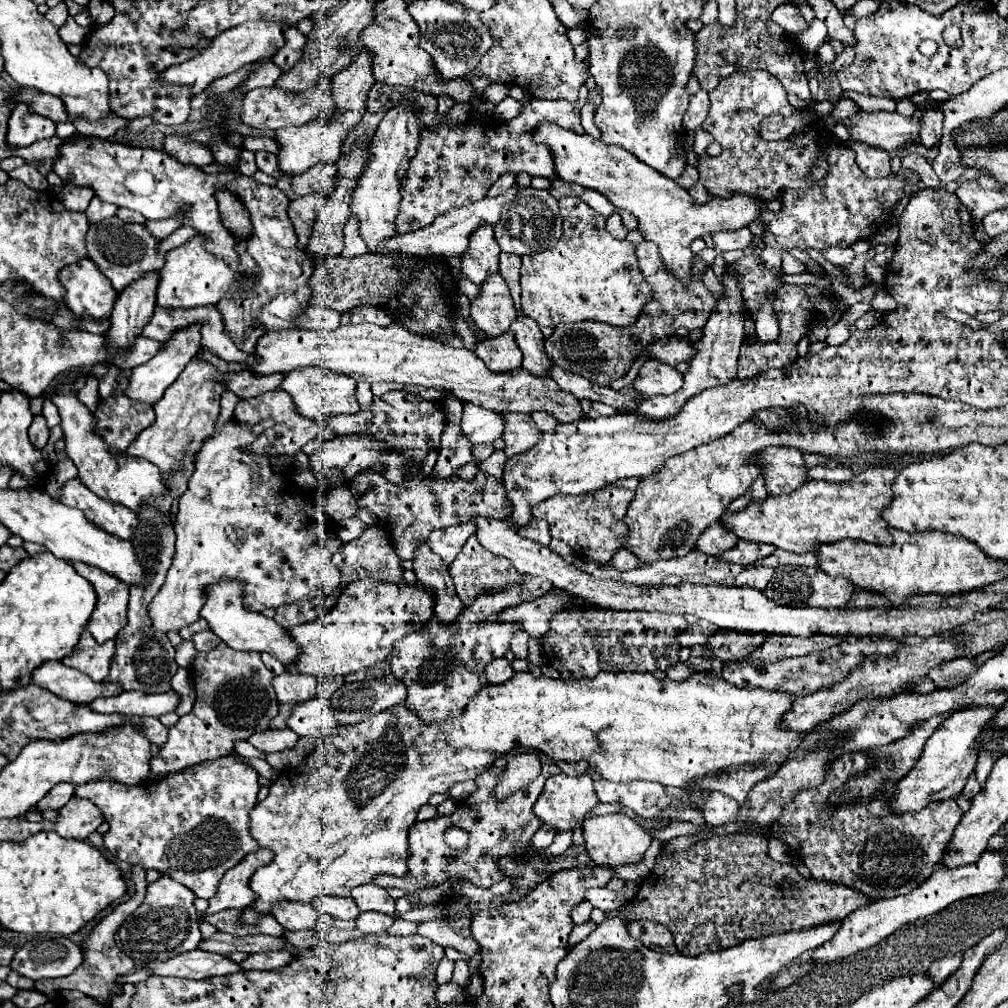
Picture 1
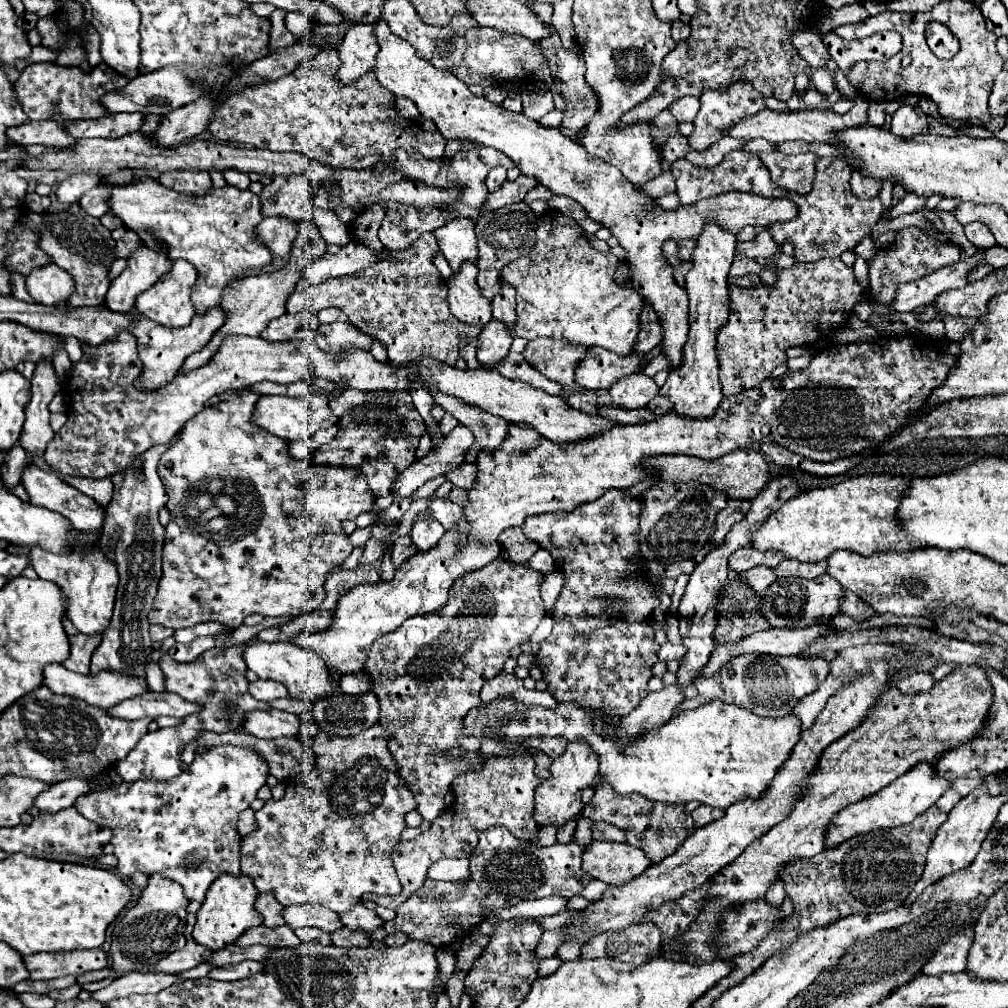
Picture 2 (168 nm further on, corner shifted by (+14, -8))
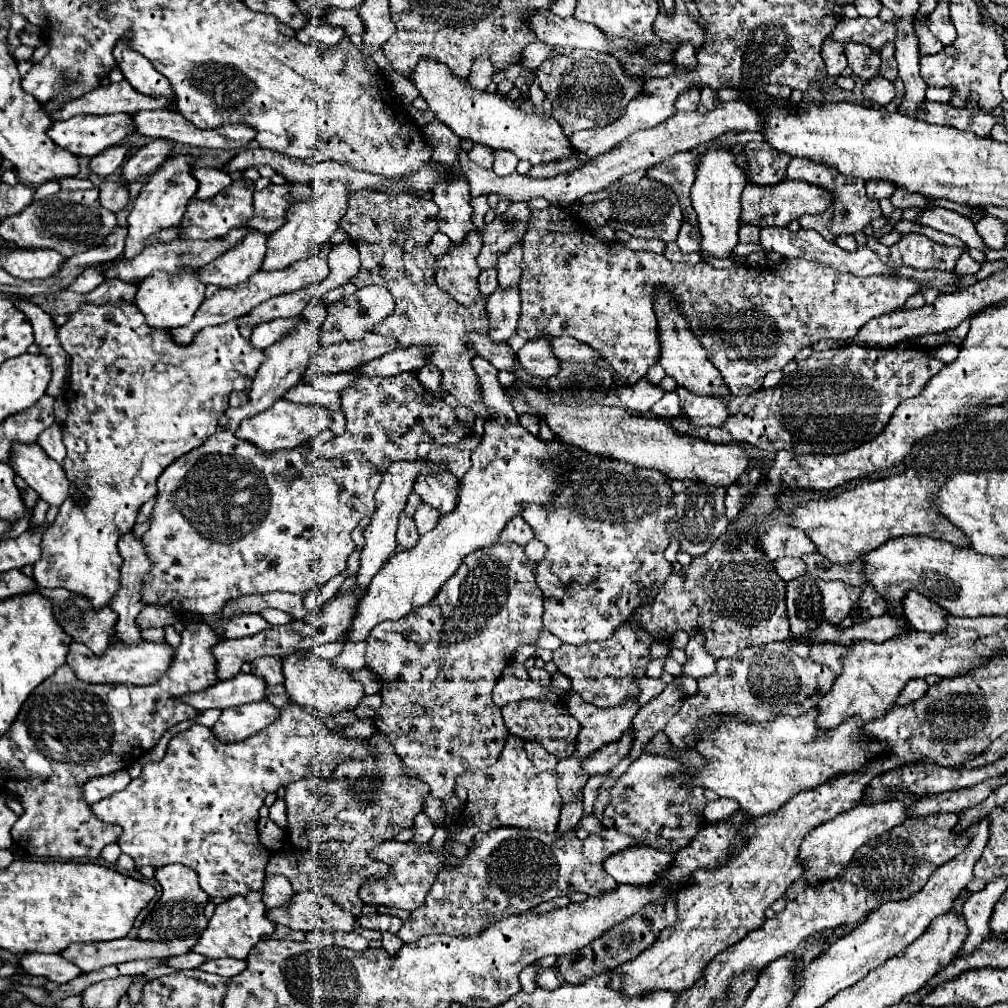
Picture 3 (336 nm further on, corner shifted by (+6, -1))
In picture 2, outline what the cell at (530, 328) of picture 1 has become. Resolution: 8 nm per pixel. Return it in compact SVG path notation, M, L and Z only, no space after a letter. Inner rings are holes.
M501 278L501 290L491 300L493 318L505 322L511 330L515 326L515 288Z

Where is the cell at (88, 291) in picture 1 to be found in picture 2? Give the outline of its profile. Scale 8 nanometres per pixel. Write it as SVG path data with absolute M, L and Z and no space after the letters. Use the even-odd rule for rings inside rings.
M45 264L41 268L35 268L25 278L25 286L37 302L45 306L55 306L59 300L69 300L75 282L65 270L57 268L55 264Z

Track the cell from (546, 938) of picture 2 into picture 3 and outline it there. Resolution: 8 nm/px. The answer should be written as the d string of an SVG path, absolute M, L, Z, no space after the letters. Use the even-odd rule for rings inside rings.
M533 963L533 965L527 965L527 967L521 971L521 991L531 993L531 991L537 987L537 981L535 981L537 973L539 973L539 967L537 967L535 963Z

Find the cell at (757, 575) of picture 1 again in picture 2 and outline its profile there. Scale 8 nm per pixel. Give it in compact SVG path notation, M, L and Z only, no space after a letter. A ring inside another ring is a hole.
M757 566L757 568L751 568L751 570L747 570L747 572L741 572L739 578L741 578L743 582L747 582L747 584L749 584L755 592L759 592L759 594L763 594L763 592L777 580L773 568L767 568L767 566Z

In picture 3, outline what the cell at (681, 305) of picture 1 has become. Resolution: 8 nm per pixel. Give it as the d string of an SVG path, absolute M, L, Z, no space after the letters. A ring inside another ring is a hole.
M531 339L521 351L517 351L517 359L521 369L525 369L533 377L551 377L559 369L559 359L553 353L553 347L547 339Z

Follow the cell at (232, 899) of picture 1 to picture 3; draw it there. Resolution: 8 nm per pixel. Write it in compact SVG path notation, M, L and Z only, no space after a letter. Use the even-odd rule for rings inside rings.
M249 891L245 895L233 895L217 905L213 917L207 923L207 929L199 935L197 943L193 945L195 953L201 953L209 959L219 957L233 957L233 959L245 959L249 951L257 945L257 941L263 935L271 935L275 929L275 923L267 917L267 909L261 901L261 891Z

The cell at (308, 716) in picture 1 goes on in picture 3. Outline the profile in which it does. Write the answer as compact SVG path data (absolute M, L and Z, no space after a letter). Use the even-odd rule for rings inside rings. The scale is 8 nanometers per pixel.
M267 699L229 707L223 709L219 721L213 725L213 733L219 741L241 741L261 729L267 729L279 719L279 715L281 711Z

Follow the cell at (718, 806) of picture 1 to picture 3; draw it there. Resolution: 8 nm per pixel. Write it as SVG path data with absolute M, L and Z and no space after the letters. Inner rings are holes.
M717 799L717 801L707 803L703 815L705 815L705 819L707 819L709 823L715 823L715 821L719 821L719 819L731 817L737 809L739 809L737 801L733 801L733 799Z

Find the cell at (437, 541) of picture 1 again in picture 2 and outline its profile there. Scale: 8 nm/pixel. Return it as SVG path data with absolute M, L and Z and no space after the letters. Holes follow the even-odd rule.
M419 518L413 522L409 536L421 552L427 552L429 548L433 548L433 544L437 544L437 540L441 540L443 532L445 532L445 528L441 528L441 524L437 524L437 520Z

